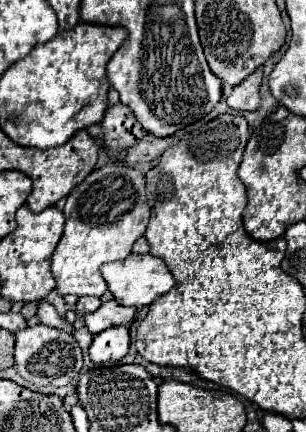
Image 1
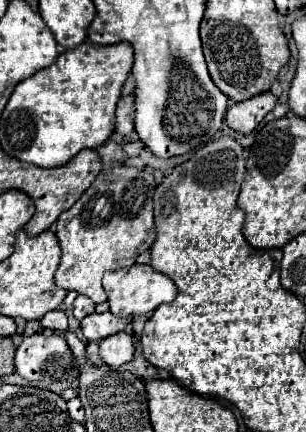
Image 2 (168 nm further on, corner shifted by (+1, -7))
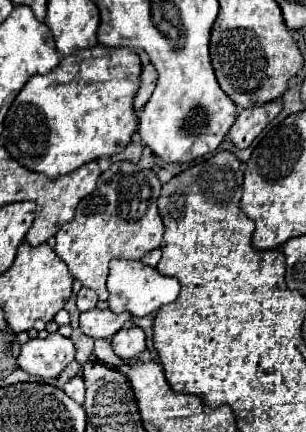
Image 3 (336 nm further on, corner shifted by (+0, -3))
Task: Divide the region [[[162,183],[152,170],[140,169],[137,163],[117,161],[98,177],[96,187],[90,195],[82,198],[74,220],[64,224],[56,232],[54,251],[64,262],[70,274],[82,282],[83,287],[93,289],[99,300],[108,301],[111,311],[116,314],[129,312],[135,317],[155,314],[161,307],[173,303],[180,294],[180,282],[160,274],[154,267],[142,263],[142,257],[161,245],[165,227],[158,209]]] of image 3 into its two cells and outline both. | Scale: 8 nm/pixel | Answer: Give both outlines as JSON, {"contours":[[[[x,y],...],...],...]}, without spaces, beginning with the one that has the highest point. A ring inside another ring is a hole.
{"contours":[[[[129,161],[112,163],[98,177],[94,191],[80,201],[74,220],[56,232],[56,255],[83,287],[97,293],[99,300],[108,300],[107,278],[112,260],[142,260],[160,247],[165,232],[158,209],[162,187],[152,170],[140,169],[137,163]]],[[[112,260],[109,264],[107,288],[109,309],[116,314],[129,312],[135,317],[154,315],[161,307],[176,301],[180,294],[178,280],[160,274],[154,267],[145,265],[141,260]]]]}

